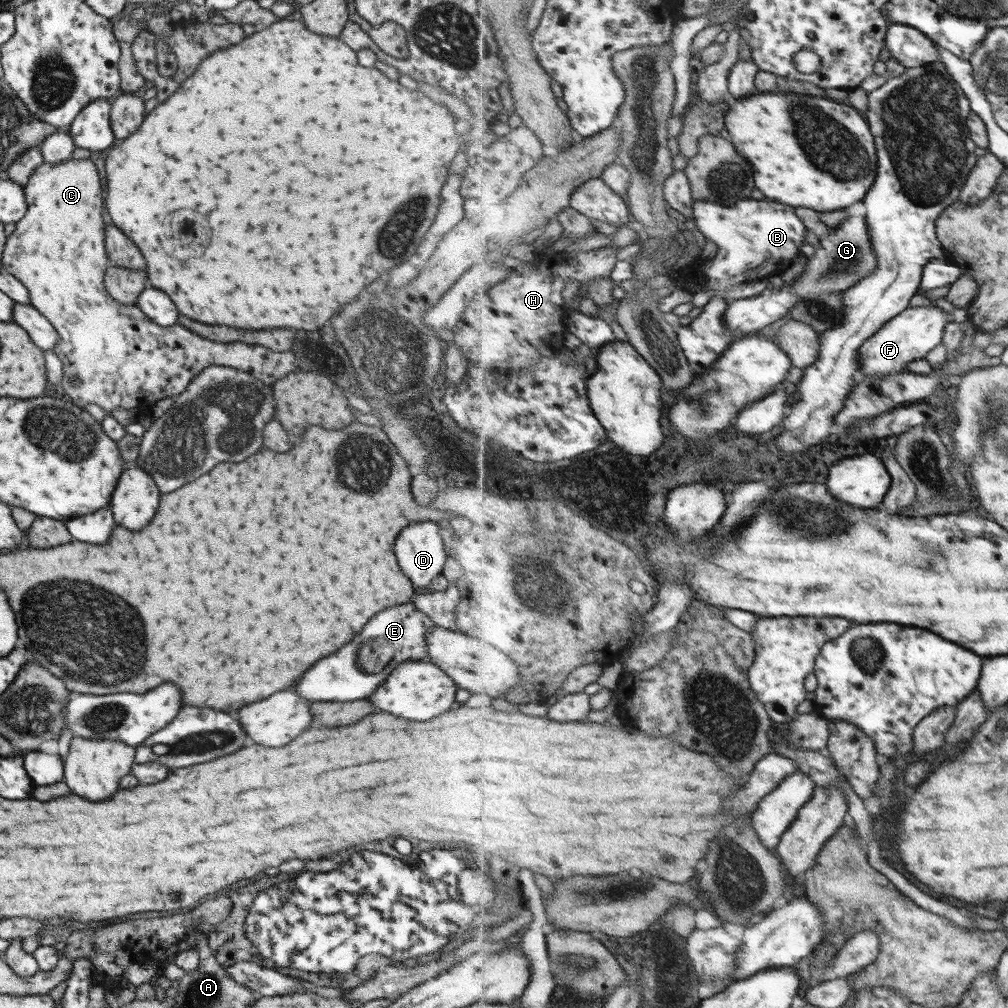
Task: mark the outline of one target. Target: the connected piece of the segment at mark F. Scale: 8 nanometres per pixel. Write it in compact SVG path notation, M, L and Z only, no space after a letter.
M910 307L904 313L886 323L872 338L865 342L861 348L860 374L857 376L857 385L862 377L886 376L887 374L898 374L909 372L906 370L912 362L926 359L926 356L937 349L944 342L946 326L950 322L966 322L971 314L966 309L945 311L940 307Z

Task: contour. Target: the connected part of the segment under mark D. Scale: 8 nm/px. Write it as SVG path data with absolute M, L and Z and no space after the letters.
M436 521L412 522L396 538L394 552L402 573L412 581L415 587L429 587L438 577L452 571L450 556L444 551L444 543L440 531L440 523Z

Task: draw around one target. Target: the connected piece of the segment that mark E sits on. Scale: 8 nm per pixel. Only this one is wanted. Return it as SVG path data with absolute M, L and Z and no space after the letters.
M414 604L392 606L376 614L362 632L338 652L316 662L296 682L294 691L310 702L351 702L367 699L378 690L390 671L401 662L428 661L426 634L436 628L430 617L420 612Z

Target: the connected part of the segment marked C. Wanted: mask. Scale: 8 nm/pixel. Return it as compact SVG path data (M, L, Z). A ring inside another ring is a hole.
M71 158L60 164L44 162L31 174L23 191L27 212L7 237L1 258L2 268L22 282L28 289L29 304L50 321L54 330L58 330L58 346L54 353L63 362L63 377L57 387L65 399L80 407L88 403L98 404L108 414L116 408L140 408L144 412L146 408L153 408L158 400L180 394L198 373L209 366L240 369L268 385L298 370L292 352L280 352L276 360L276 354L264 346L216 342L177 324L163 327L149 319L136 304L118 302L108 294L105 272L110 262L104 244L104 198L98 168L90 159ZM74 376L80 379L80 385L72 385L70 378Z

